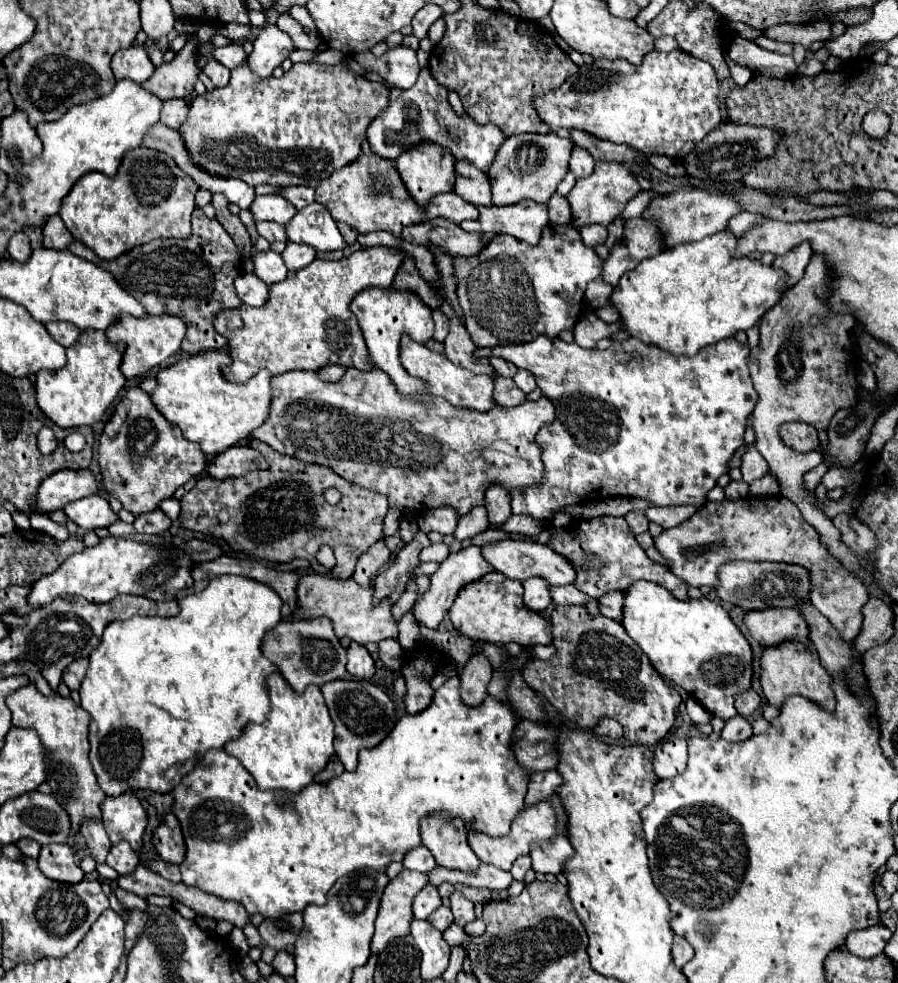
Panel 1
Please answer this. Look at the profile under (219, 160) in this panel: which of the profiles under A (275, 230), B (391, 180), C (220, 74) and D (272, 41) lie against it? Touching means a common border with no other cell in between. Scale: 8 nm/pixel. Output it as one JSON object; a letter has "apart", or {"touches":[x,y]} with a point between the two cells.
{"A":"apart","B":{"touches":[337,170]},"C":{"touches":[228,81]},"D":{"touches":[255,74]}}

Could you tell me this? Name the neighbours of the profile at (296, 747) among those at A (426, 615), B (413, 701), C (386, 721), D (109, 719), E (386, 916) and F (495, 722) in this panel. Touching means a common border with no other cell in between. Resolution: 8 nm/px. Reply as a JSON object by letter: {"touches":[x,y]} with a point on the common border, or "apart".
{"A":"apart","B":"apart","C":{"touches":[331,719]},"D":{"touches":[267,716]},"E":"apart","F":{"touches":[255,780]}}

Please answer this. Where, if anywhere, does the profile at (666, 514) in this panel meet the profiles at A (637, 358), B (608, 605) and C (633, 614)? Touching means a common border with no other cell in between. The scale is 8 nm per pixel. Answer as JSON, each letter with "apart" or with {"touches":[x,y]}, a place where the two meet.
{"A":{"touches":[676,505]},"B":"apart","C":"apart"}

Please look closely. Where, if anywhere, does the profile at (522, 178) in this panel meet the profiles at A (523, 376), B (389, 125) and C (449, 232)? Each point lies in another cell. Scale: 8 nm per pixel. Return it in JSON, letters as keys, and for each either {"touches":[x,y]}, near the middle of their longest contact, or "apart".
{"A":"apart","B":{"touches":[496,155]},"C":"apart"}

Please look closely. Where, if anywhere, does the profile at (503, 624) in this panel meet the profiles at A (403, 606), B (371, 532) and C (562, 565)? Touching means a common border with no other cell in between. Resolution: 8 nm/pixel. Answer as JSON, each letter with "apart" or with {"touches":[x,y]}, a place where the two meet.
{"A":"apart","B":"apart","C":{"touches":[507,576]}}

